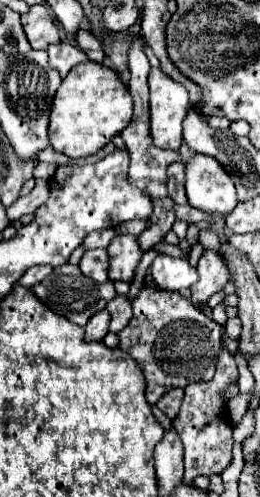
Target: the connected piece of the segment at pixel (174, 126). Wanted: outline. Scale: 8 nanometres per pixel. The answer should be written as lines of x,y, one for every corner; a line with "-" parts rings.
161,69
149,73
151,89
151,137
161,149
179,149
183,143
181,123
189,109
187,89

